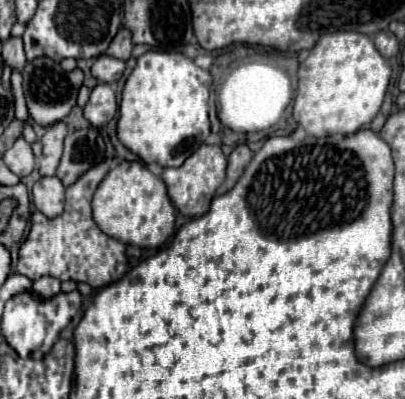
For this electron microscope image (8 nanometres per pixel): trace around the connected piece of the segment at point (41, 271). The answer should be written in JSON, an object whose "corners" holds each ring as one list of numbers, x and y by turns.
{"corners":[[105,160,99,166,93,166,93,170,87,170,73,186,69,186,65,192,65,212,61,216,47,218,41,212,33,214,31,232,19,250,19,274,29,280,53,276,59,280,87,282,91,288,101,288,119,280,127,272,125,244,103,234,91,218,91,198,109,168,111,160]]}

